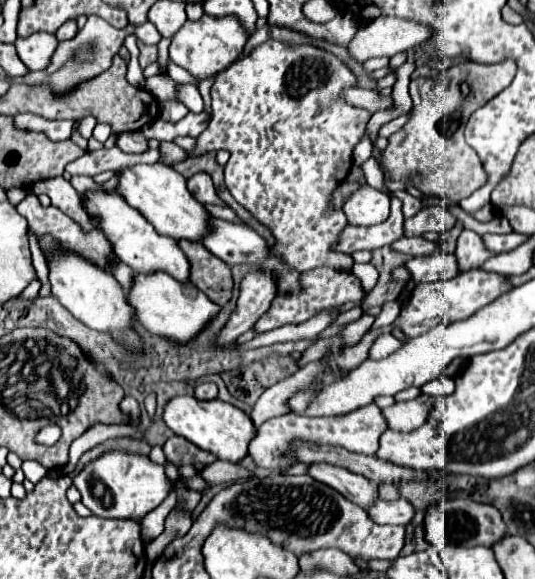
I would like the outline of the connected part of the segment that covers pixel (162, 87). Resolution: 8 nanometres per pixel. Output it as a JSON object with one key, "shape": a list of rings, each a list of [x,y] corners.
{"shape":[[[157,74],[157,76],[147,78],[145,90],[151,92],[157,102],[177,100],[177,84],[167,74]]]}

